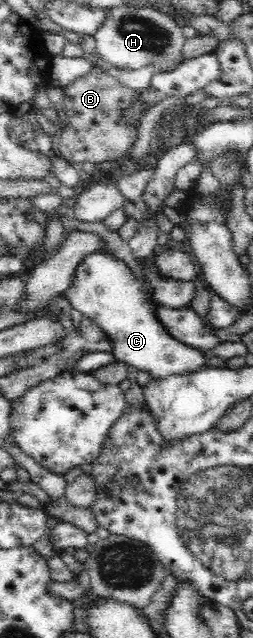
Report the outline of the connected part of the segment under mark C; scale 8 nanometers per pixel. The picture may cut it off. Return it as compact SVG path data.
M95 251L81 260L75 267L70 285L64 290L63 294L71 307L100 326L103 333L109 338L115 360L126 362L128 366L135 368L138 373L145 373L153 380L167 378L171 375L189 375L197 372L199 368L208 367L207 356L194 350L193 347L178 342L168 334L165 326L162 326L158 321L158 314L155 313L154 295L149 292L143 281L135 277L125 261Z

